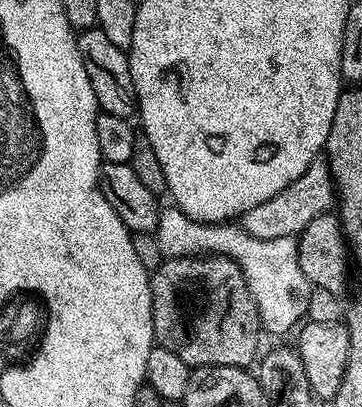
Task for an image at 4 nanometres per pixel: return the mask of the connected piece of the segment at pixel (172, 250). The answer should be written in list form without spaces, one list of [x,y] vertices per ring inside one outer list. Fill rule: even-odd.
[[[174,205],[165,206],[159,217],[159,225],[154,232],[163,258],[177,259],[182,255],[226,255],[233,259],[242,269],[242,273],[248,282],[248,288],[252,294],[252,300],[256,308],[260,310],[260,322],[263,330],[272,335],[284,335],[288,330],[299,328],[302,320],[308,313],[310,293],[314,290],[312,282],[302,273],[300,254],[296,248],[297,240],[293,237],[254,237],[244,231],[243,226],[227,223],[199,223],[182,213]]]

